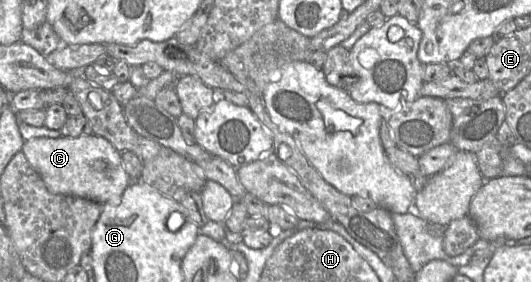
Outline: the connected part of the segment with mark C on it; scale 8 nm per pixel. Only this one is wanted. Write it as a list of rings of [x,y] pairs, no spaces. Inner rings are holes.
[[[95,134],[79,137],[36,137],[25,141],[22,151],[52,194],[118,205],[122,194],[131,183],[123,165],[121,152],[107,139]]]

